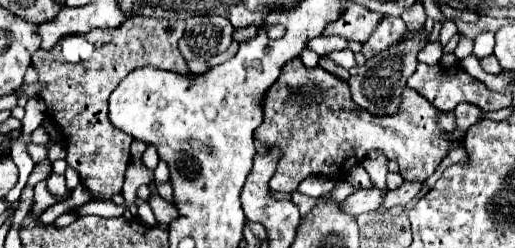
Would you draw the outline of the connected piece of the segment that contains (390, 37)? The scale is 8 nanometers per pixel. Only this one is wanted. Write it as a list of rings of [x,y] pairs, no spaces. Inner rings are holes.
[[[385,16],[383,22],[377,26],[375,34],[371,34],[371,38],[363,44],[365,58],[371,58],[371,56],[399,44],[405,34],[407,34],[407,28],[405,28],[405,22],[401,18]]]

